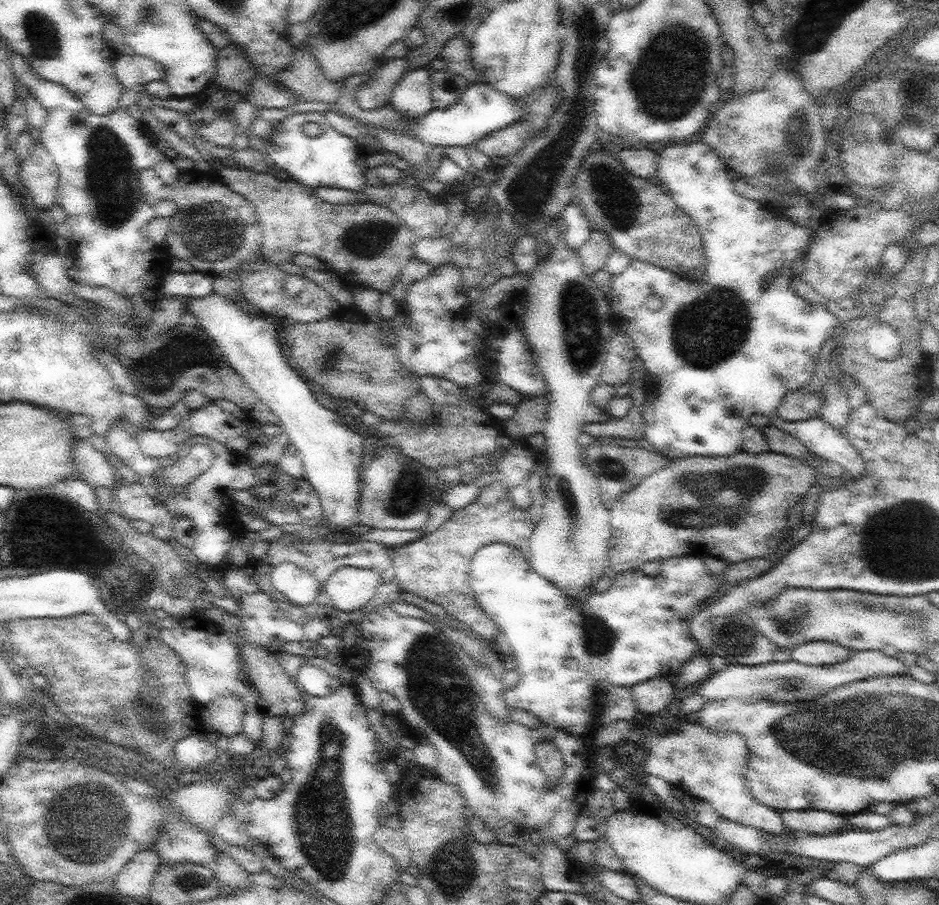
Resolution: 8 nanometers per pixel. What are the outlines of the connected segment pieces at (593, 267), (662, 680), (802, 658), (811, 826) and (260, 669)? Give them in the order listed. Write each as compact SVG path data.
M593 229L588 240L577 250L583 264L583 272L591 278L599 270L602 270L607 265L613 247L607 234Z
M668 675L645 680L631 687L633 698L642 713L660 712L674 698L674 679Z
M816 640L800 644L792 650L792 658L807 665L822 666L844 662L852 654L838 643Z
M779 810L780 816L784 821L784 826L787 833L792 832L808 832L812 835L826 835L830 833L831 835L836 832L842 832L848 830L844 828L846 826L846 815L836 814L835 812L828 812L825 810Z
M243 629L238 630L238 634L237 642L240 646L240 653L250 667L248 672L249 680L256 687L257 692L260 693L262 700L266 702L269 714L272 716L286 715L293 719L299 717L304 712L303 708L305 705L303 699L304 692L301 686L286 674L285 668L279 663L274 651L264 649L260 645L246 643L244 641Z

